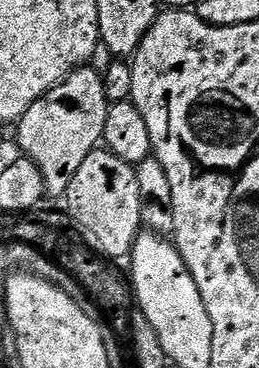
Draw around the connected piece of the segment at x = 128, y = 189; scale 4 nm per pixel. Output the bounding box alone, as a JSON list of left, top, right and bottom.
[65,149,144,261]

